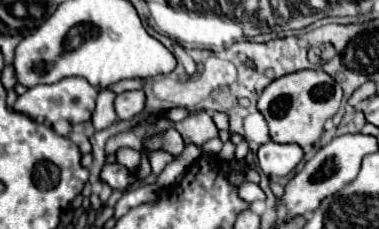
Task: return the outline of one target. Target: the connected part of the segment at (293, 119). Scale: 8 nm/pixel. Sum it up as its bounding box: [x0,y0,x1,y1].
[258,70,342,146]

